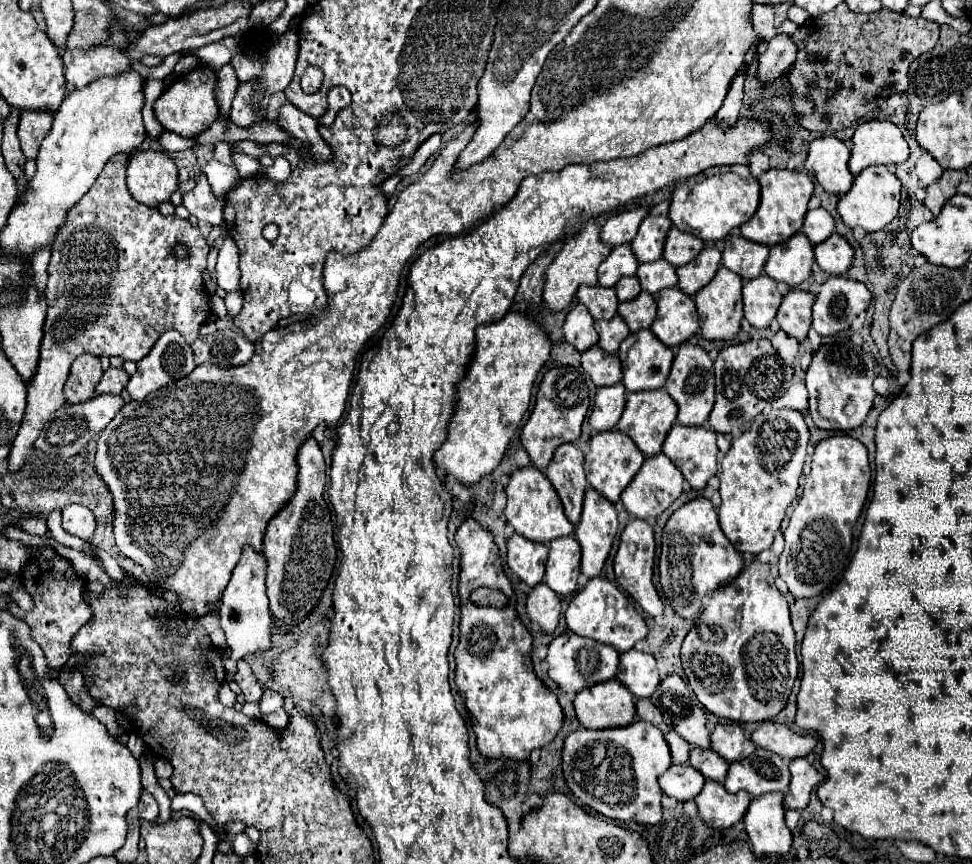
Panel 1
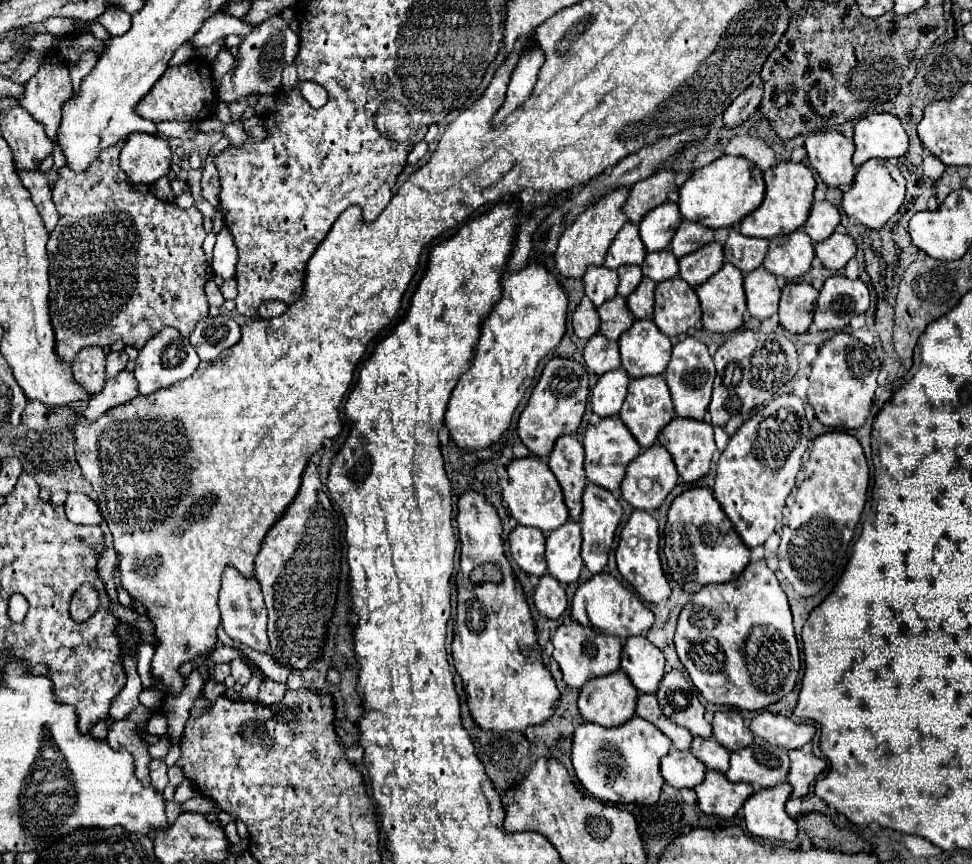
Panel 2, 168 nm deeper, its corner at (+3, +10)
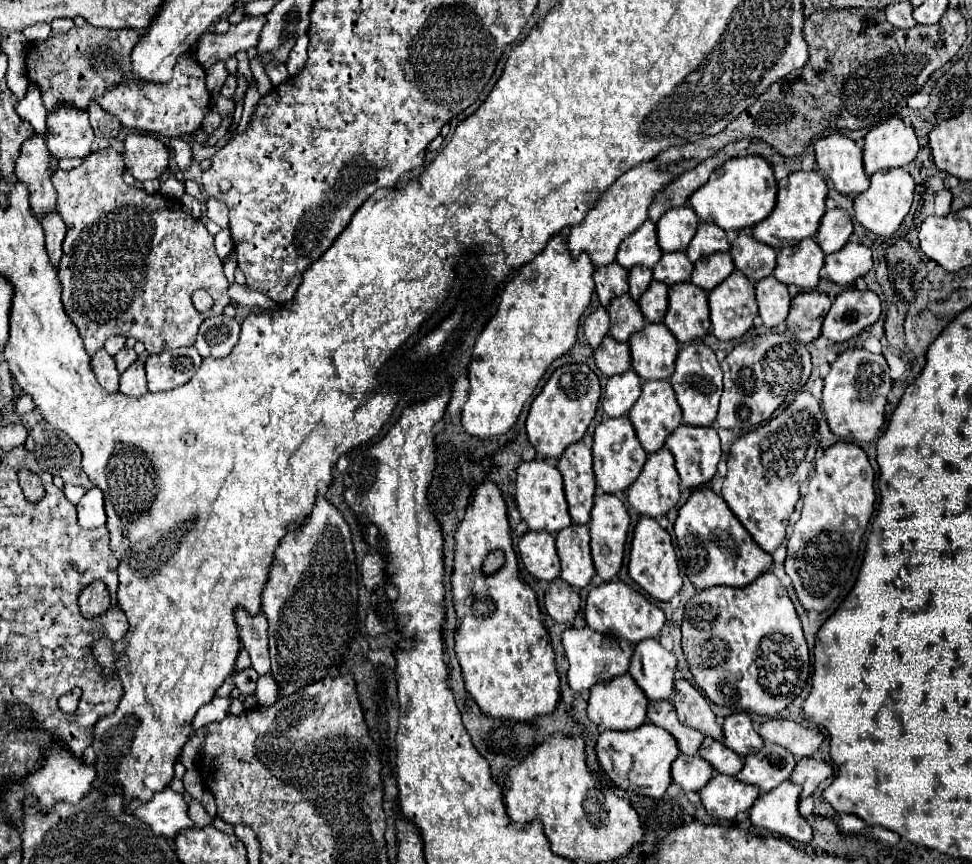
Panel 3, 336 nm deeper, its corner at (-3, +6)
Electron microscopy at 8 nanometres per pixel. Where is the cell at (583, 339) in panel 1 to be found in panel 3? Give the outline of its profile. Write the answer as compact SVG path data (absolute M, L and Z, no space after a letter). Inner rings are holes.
M599 307L597 311L593 311L585 319L583 329L585 329L585 339L589 341L589 345L593 349L597 349L601 345L601 339L609 333L609 315L607 315L605 307Z

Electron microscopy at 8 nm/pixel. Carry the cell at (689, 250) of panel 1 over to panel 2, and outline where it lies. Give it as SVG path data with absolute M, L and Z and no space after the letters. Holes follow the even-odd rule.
M683 219L671 239L669 249L677 259L681 259L711 241L713 241L713 229L707 229L707 227L703 229L703 225L695 225L693 221Z

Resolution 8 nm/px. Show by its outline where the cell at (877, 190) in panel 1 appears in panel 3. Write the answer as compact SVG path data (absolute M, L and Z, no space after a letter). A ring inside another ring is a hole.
M907 169L877 171L871 177L871 187L867 191L855 195L855 199L853 199L855 219L875 235L893 235L911 209L913 193L915 193L915 181Z

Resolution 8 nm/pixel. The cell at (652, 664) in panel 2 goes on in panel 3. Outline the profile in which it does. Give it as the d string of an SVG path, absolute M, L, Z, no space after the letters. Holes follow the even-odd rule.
M657 639L637 643L629 675L645 691L651 701L667 701L673 695L677 659L671 651L663 649Z

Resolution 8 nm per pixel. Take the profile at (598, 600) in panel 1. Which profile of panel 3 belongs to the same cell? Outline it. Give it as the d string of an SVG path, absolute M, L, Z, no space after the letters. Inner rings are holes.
M609 581L609 583L603 583L589 591L589 597L585 603L585 621L591 629L595 629L599 633L615 635L615 637L623 637L631 643L639 643L643 639L659 635L659 631L665 623L665 615L655 603L651 603L645 595L631 589L623 581Z

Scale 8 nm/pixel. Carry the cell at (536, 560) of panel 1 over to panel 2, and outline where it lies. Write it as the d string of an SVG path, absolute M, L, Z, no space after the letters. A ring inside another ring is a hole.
M517 525L509 533L509 551L515 563L529 575L541 577L547 571L545 565L545 535L533 527Z

